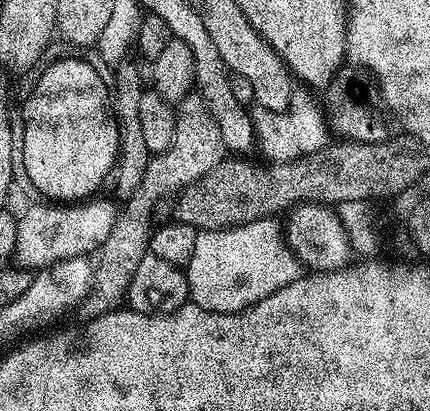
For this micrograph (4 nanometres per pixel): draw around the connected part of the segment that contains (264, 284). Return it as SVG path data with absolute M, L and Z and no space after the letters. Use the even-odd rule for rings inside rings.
M269 217L219 231L197 230L194 257L186 268L189 300L214 313L245 311L262 297L270 297L270 293L278 293L278 289L301 278L302 264L288 246L285 228L276 222Z

